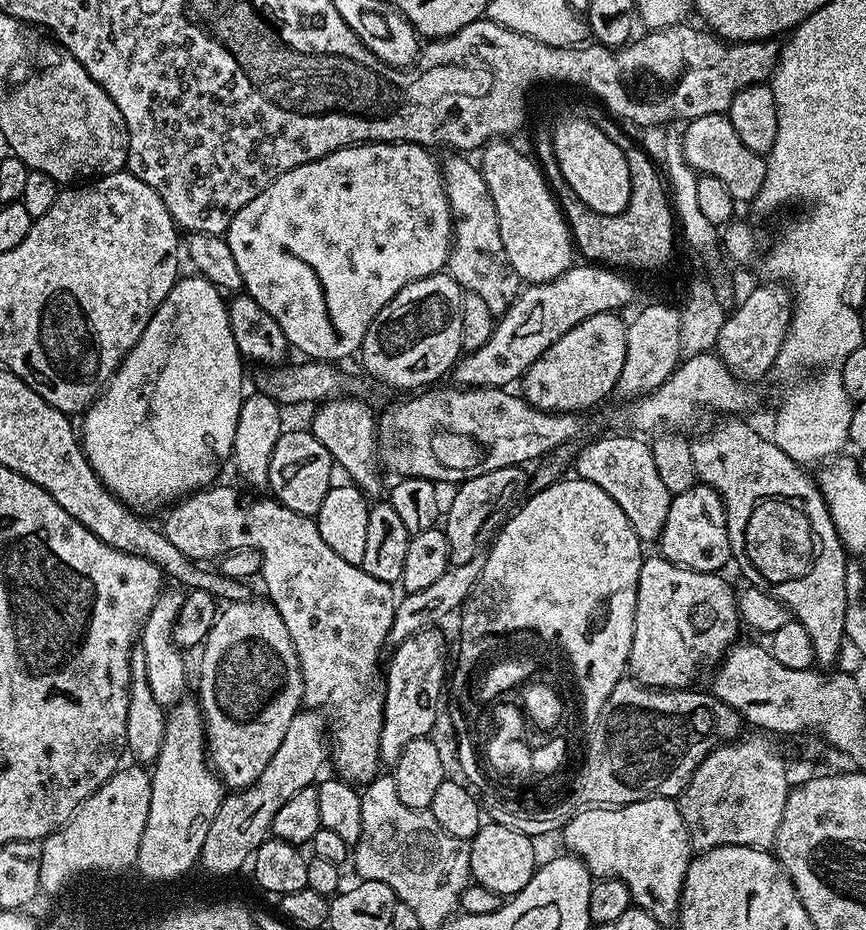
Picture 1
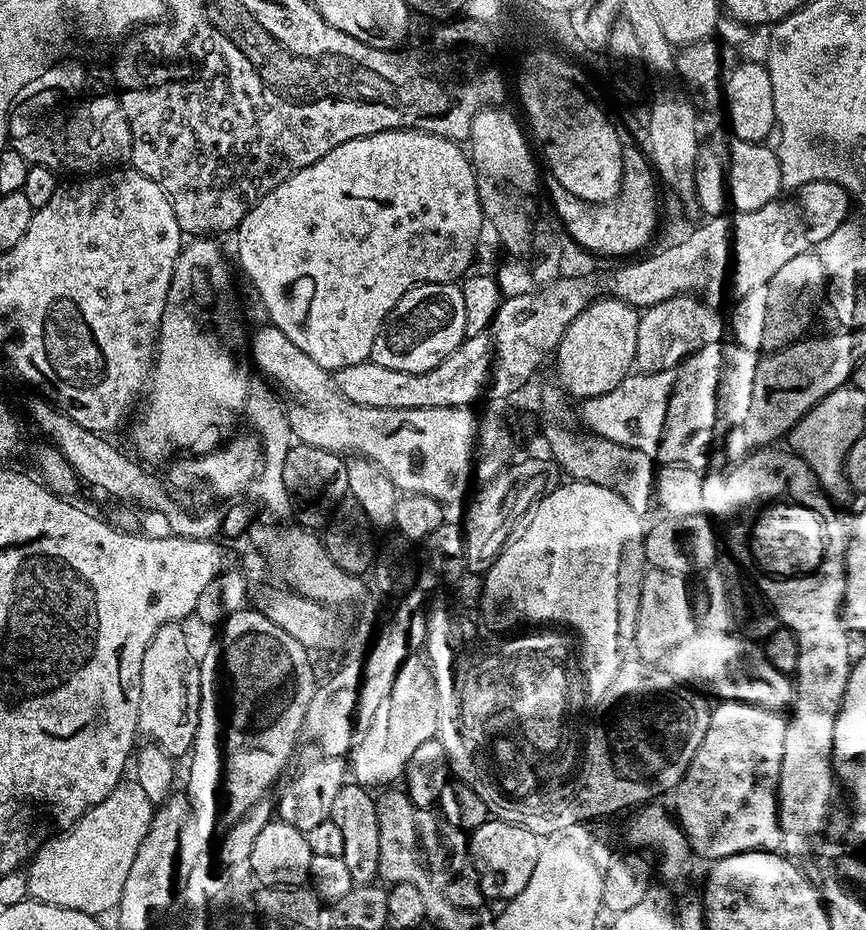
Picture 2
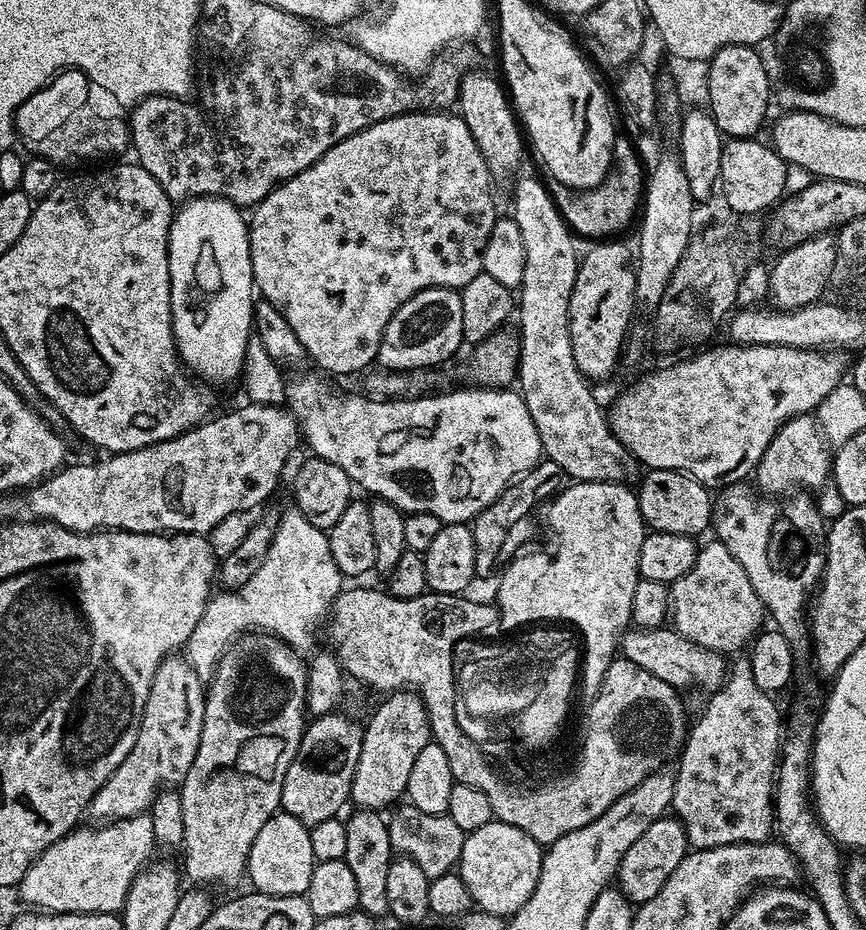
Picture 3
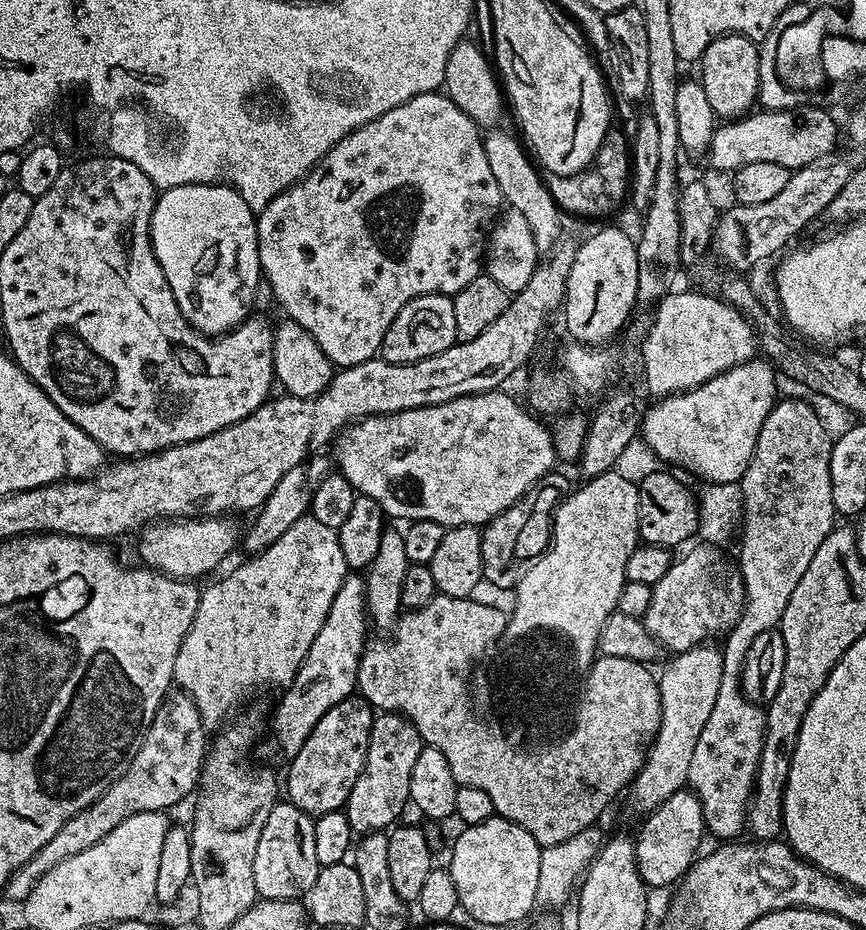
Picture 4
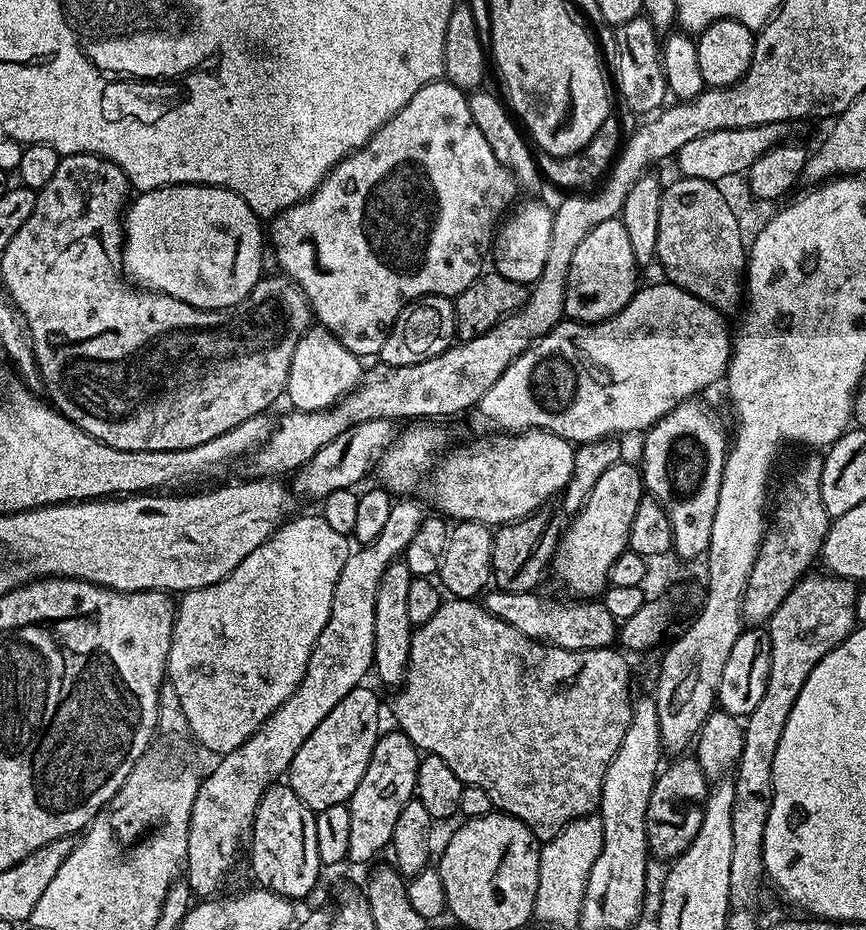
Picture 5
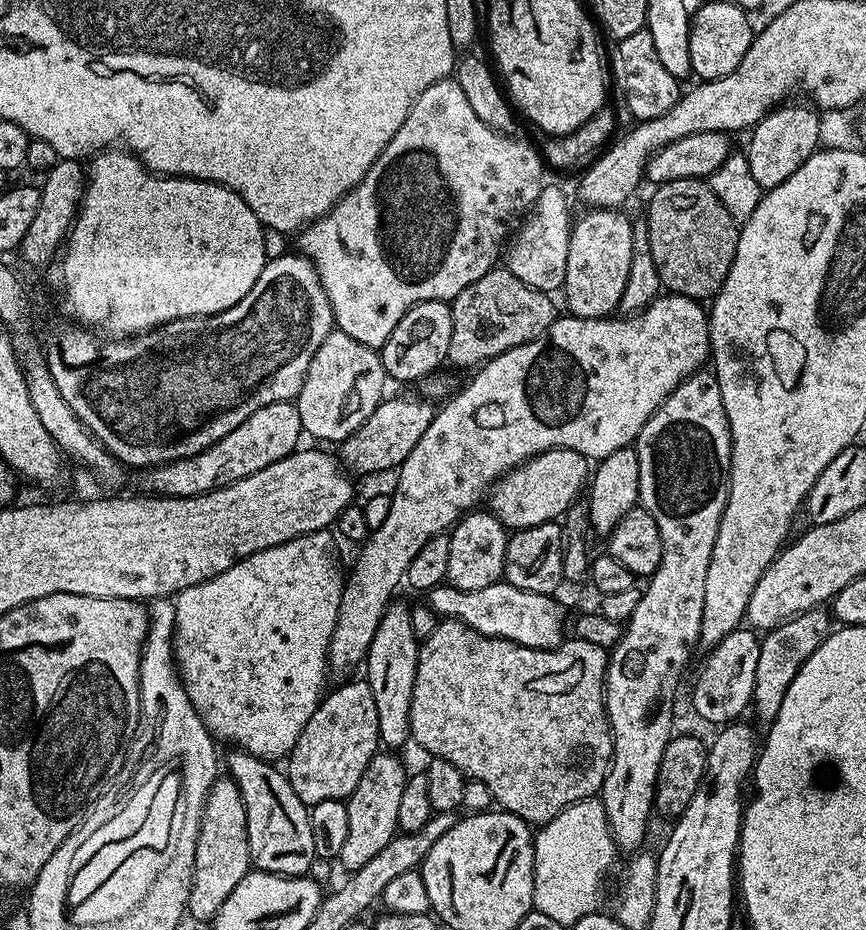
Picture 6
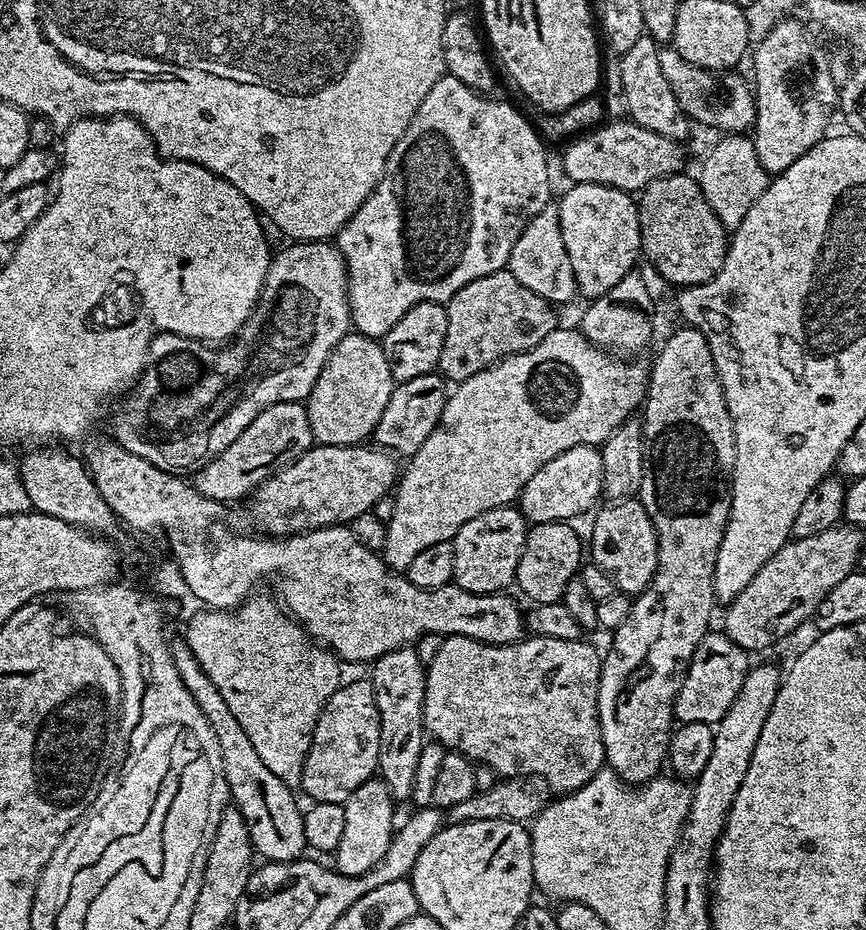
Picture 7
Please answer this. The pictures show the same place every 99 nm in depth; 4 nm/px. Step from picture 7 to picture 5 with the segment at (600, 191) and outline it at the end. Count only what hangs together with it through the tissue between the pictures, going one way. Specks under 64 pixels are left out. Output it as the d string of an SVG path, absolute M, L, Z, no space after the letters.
M619 218L594 226L594 230L590 230L578 245L578 250L574 250L574 258L570 262L570 274L564 287L565 317L579 324L597 324L618 314L638 291L636 271L638 265L634 250L630 250L626 226L622 226Z

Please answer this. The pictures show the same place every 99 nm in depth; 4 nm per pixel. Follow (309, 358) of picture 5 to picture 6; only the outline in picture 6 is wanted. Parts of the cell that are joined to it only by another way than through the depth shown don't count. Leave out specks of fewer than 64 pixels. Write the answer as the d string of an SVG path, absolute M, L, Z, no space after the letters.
M333 330L318 346L314 358L310 358L310 370L306 370L302 390L294 401L304 432L316 440L345 440L385 399L384 380L386 373L377 349L354 342L350 334Z

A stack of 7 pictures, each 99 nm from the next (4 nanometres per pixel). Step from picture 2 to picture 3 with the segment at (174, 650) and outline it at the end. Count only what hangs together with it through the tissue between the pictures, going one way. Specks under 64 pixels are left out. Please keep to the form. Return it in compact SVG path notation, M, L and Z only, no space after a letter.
M183 655L167 656L160 663L154 674L154 682L150 686L150 698L146 698L138 738L134 742L134 750L130 750L130 754L126 754L122 766L118 766L118 770L114 770L114 774L110 774L110 778L97 790L94 798L88 804L86 816L87 819L92 819L89 821L93 825L119 824L121 820L144 816L160 792L183 784L186 774L190 774L190 766L194 766L194 754L198 754L198 742L202 738L205 695L205 681L200 679L199 674L189 666Z

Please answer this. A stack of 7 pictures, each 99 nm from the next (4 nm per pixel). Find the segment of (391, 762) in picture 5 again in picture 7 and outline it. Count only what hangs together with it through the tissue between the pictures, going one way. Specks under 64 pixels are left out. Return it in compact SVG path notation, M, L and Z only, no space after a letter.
M379 778L362 782L362 786L358 786L358 790L354 790L354 794L350 794L343 805L346 822L342 825L342 842L338 842L334 853L334 867L343 876L366 874L366 870L382 862L382 854L386 854L386 850L392 845L392 833L397 823L397 805L386 782Z

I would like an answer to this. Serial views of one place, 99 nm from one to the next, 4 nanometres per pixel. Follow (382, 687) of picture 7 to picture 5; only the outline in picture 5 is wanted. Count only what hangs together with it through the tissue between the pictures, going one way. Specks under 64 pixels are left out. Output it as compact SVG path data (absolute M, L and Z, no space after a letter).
M403 559L390 562L382 573L382 582L378 582L378 598L374 598L374 658L372 667L374 676L384 684L399 686L404 682L404 675L408 673L408 659L410 658L410 642L414 625L410 622L410 582L412 581L410 566L404 564Z

